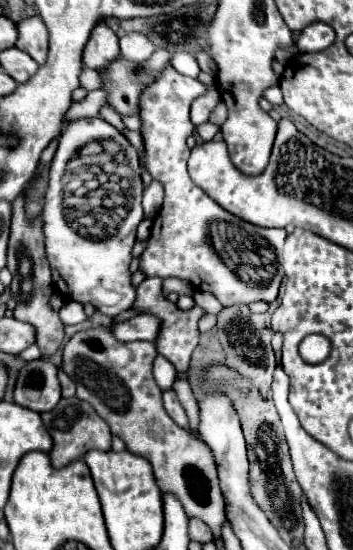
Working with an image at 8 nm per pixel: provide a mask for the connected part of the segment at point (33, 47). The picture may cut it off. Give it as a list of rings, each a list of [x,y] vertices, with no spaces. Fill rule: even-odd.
[[[40,16],[26,18],[18,22],[18,42],[16,46],[28,52],[40,66],[46,62],[48,54],[48,30]]]

